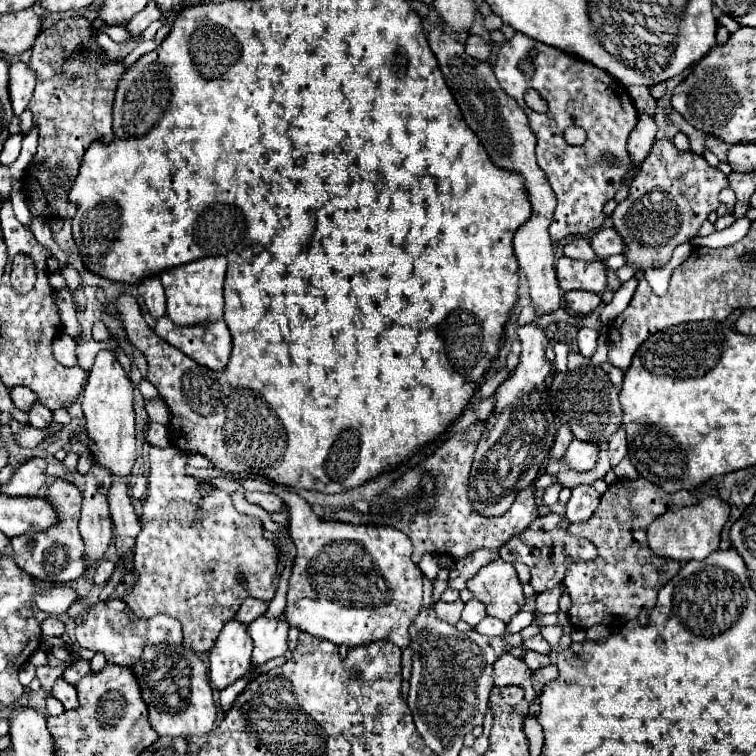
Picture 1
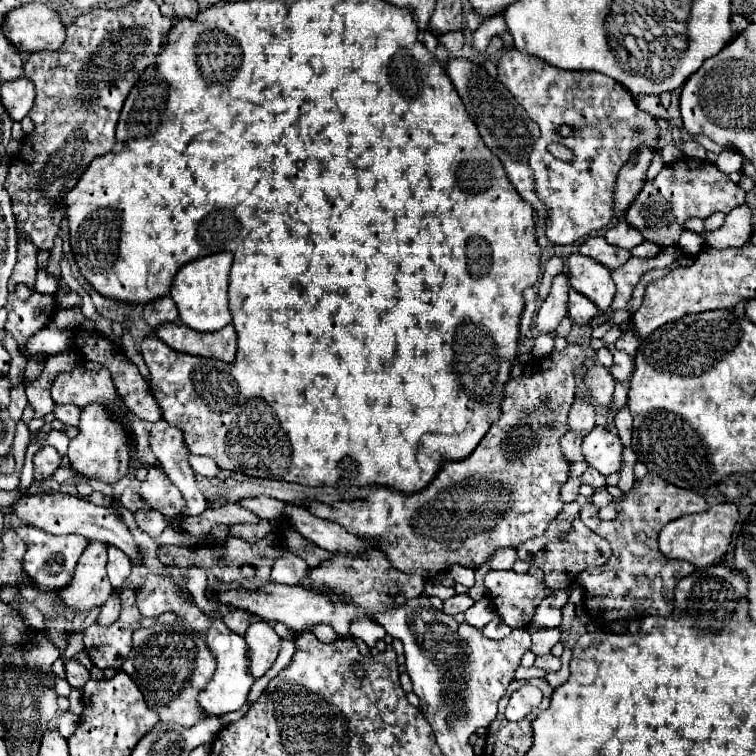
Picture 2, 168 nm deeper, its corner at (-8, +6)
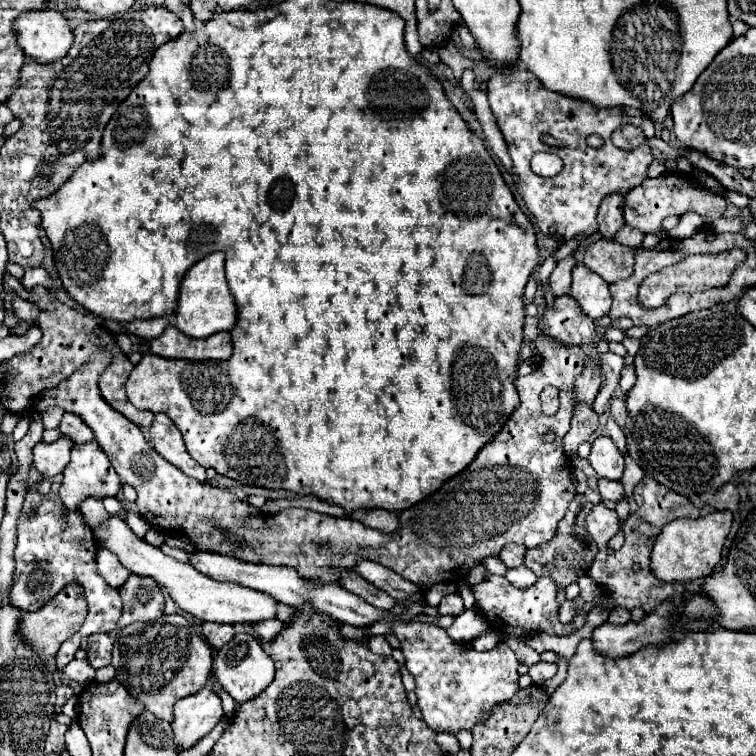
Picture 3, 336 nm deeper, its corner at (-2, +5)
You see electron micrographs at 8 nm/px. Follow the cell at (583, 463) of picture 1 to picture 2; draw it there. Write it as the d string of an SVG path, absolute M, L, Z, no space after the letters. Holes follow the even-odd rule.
M597 425L585 439L583 439L583 457L585 461L595 467L601 475L611 475L621 471L623 463L623 445L621 439L607 431L607 427Z

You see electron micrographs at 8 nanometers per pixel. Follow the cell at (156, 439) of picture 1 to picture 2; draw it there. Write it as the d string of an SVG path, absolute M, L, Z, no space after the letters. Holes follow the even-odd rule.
M165 419L153 423L151 449L159 459L163 471L173 481L173 485L177 485L183 493L187 501L187 515L201 515L207 503L201 491L197 489L195 471L189 465L189 449L183 441L183 431L169 425Z

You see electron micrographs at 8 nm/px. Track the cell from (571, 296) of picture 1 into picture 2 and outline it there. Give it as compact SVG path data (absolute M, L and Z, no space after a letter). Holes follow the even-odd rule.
M575 289L569 291L567 311L569 311L569 317L581 327L589 327L589 321L599 315L599 309L595 309L595 305L591 301L587 301L587 297L577 293Z

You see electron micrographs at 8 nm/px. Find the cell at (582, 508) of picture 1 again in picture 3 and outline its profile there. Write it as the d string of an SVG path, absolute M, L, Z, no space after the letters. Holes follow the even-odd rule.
M601 478L601 480L597 482L597 490L599 490L599 496L601 496L603 500L613 500L613 502L617 502L617 500L621 500L621 498L625 496L625 490L623 490L621 482L605 480L605 478Z

